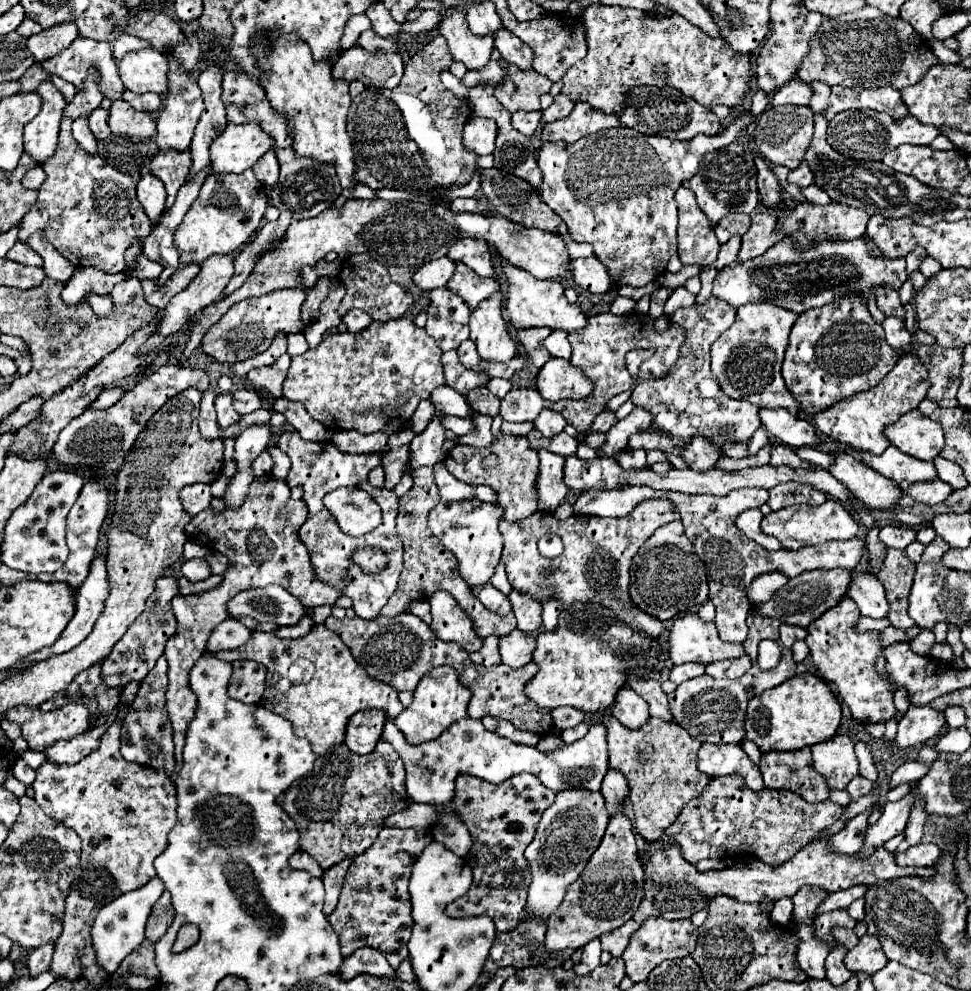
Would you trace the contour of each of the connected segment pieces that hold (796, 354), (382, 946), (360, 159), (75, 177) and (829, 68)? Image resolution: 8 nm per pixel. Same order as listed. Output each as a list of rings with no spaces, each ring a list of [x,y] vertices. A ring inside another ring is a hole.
[[[843,296],[799,316],[789,336],[783,378],[787,390],[799,402],[799,412],[815,416],[857,392],[871,390],[899,362],[899,354],[885,342],[883,326],[869,314],[865,296]]]
[[[383,828],[377,836],[377,840],[373,842],[371,848],[367,848],[361,856],[353,858],[347,876],[345,876],[345,884],[341,890],[341,898],[339,904],[335,908],[335,912],[329,916],[329,924],[333,926],[333,930],[339,936],[339,944],[341,944],[341,954],[347,958],[349,954],[353,954],[357,948],[375,948],[379,950],[387,962],[397,970],[401,960],[405,960],[407,954],[407,942],[411,936],[411,900],[409,900],[409,876],[411,876],[411,868],[413,862],[417,860],[417,856],[423,852],[425,844],[429,844],[433,840],[433,834],[429,828]]]
[[[435,36],[423,50],[419,50],[415,56],[411,56],[405,64],[405,78],[403,82],[393,88],[393,90],[377,90],[377,88],[365,88],[365,92],[361,92],[361,96],[353,98],[351,102],[351,108],[349,108],[349,118],[347,118],[347,132],[349,132],[349,138],[351,138],[351,144],[353,144],[353,160],[355,160],[355,174],[353,174],[353,180],[357,180],[359,184],[367,184],[369,188],[373,190],[379,190],[379,188],[395,188],[395,190],[407,190],[407,192],[415,192],[415,190],[429,190],[433,186],[465,186],[469,184],[469,180],[473,178],[473,172],[477,168],[475,164],[475,154],[471,150],[467,150],[463,146],[463,126],[467,124],[469,116],[471,116],[471,108],[469,108],[469,102],[467,100],[459,100],[455,98],[443,84],[441,84],[441,78],[439,78],[439,72],[441,70],[449,69],[453,63],[453,57],[449,48],[447,48],[447,40],[443,36]],[[407,70],[413,70],[413,80],[411,76],[407,78]]]
[[[65,118],[61,120],[57,152],[53,160],[43,164],[43,170],[47,180],[39,186],[37,202],[21,222],[19,240],[27,242],[33,232],[41,230],[73,266],[91,264],[109,274],[123,272],[127,268],[125,250],[139,238],[149,236],[153,226],[137,200],[135,182],[109,166],[99,154],[91,156],[79,150],[71,134],[71,120]]]
[[[873,6],[851,14],[825,18],[809,42],[809,54],[801,60],[797,78],[803,82],[825,82],[829,86],[893,86],[897,90],[919,82],[931,66],[939,64],[929,40],[917,34],[905,20],[889,18]]]

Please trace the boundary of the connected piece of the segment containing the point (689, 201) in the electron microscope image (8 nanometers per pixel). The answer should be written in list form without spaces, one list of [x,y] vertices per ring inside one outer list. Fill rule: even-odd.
[[[679,188],[675,194],[679,206],[679,248],[677,254],[683,264],[711,266],[717,260],[719,242],[705,214],[697,208],[693,192]]]

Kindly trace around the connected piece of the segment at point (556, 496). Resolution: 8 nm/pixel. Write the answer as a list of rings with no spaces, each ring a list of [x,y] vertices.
[[[539,450],[539,456],[541,472],[536,486],[538,508],[540,511],[554,512],[568,492],[563,480],[565,457],[547,450]]]

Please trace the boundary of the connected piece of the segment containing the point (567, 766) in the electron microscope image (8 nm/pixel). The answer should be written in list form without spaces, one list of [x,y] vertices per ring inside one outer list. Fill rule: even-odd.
[[[463,718],[457,724],[453,724],[449,730],[443,732],[441,738],[433,742],[425,742],[421,746],[413,746],[403,738],[403,732],[393,724],[393,721],[387,721],[385,730],[382,733],[382,739],[387,740],[397,754],[401,756],[407,772],[407,796],[413,802],[421,804],[431,804],[439,808],[439,818],[437,824],[445,830],[445,834],[437,834],[435,840],[445,844],[451,852],[457,856],[467,856],[471,848],[471,834],[467,826],[461,822],[459,814],[455,814],[449,808],[449,802],[455,798],[455,780],[459,774],[469,774],[483,778],[487,782],[503,782],[509,776],[529,772],[535,774],[543,786],[551,788],[553,792],[561,792],[567,788],[587,788],[591,792],[597,792],[601,788],[601,782],[609,770],[609,758],[607,758],[607,728],[603,724],[593,724],[587,732],[585,738],[557,748],[553,752],[539,752],[537,748],[515,744],[507,738],[497,736],[495,732],[489,732],[483,728],[481,720],[475,718]]]

